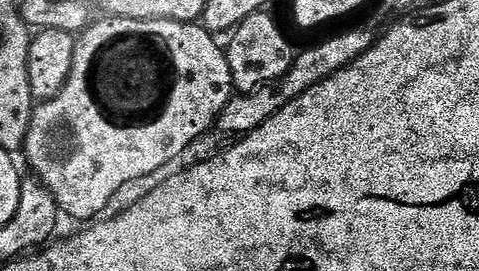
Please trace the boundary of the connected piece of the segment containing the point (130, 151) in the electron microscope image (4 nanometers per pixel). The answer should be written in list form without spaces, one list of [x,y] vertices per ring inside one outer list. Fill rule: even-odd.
[[[114,16],[104,17],[104,22],[102,20],[96,20],[92,22],[91,27],[88,30],[83,31],[82,34],[78,35],[77,41],[75,43],[75,51],[73,52],[73,68],[69,72],[69,80],[65,85],[61,88],[61,92],[57,92],[57,96],[53,96],[49,99],[48,102],[39,102],[38,105],[34,107],[31,111],[31,123],[29,124],[29,128],[27,129],[27,141],[25,143],[25,155],[27,154],[27,162],[31,165],[30,173],[34,175],[34,177],[38,178],[40,182],[43,183],[44,188],[52,194],[55,198],[56,204],[59,205],[60,211],[64,215],[67,214],[71,218],[91,218],[87,220],[95,220],[100,217],[99,214],[103,209],[110,207],[112,203],[115,201],[115,193],[117,192],[117,188],[121,188],[121,184],[129,184],[133,180],[137,180],[138,178],[144,178],[145,176],[149,176],[150,174],[158,175],[160,173],[159,169],[162,166],[167,166],[170,164],[174,158],[179,158],[183,153],[186,152],[187,149],[190,148],[191,145],[194,144],[195,141],[198,140],[199,137],[202,136],[203,133],[206,132],[207,129],[214,127],[216,123],[219,121],[219,117],[221,116],[221,112],[225,108],[225,104],[229,104],[229,100],[231,99],[231,95],[235,90],[235,85],[233,84],[233,76],[229,72],[229,60],[227,59],[226,49],[222,45],[218,46],[216,35],[212,34],[210,30],[204,28],[202,25],[193,23],[193,22],[174,22],[173,20],[129,20],[128,18],[117,18]]]

